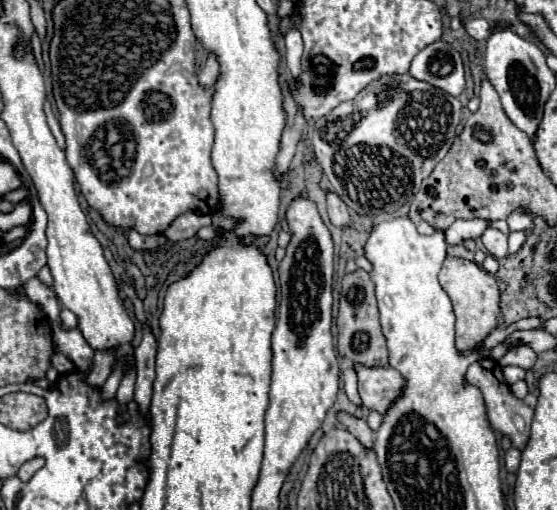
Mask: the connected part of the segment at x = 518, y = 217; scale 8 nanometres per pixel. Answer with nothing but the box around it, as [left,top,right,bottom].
[508,212,532,230]

